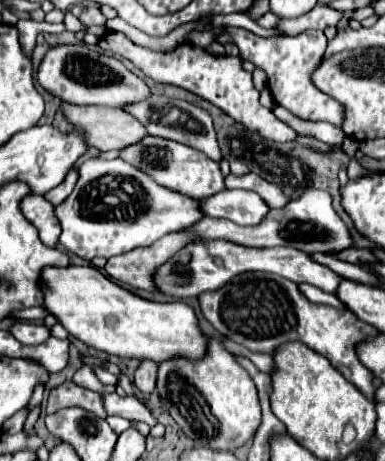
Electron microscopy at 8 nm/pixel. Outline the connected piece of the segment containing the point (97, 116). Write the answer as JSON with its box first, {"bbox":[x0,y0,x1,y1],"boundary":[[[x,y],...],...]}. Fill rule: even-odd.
{"bbox":[60,105,146,151],"boundary":[[[60,105],[66,119],[78,125],[92,147],[100,151],[126,149],[146,137],[146,129],[138,119],[122,109],[110,107],[80,107],[80,105]]]}

